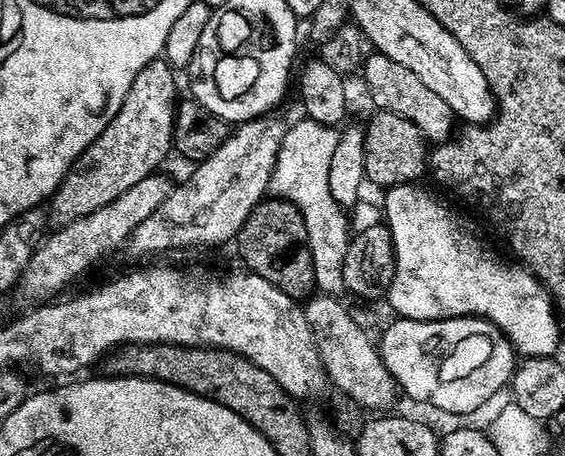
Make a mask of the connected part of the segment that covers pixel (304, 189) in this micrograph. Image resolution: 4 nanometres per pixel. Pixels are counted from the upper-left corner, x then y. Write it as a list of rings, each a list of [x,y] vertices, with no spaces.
[[[306,117],[299,119],[285,130],[273,172],[281,173],[281,177],[277,177],[277,189],[281,189],[279,199],[290,202],[297,210],[305,205],[303,213],[309,213],[307,229],[313,229],[313,246],[309,249],[317,249],[317,261],[310,261],[311,268],[314,268],[321,265],[321,217],[333,217],[333,221],[337,221],[343,212],[335,203],[329,185],[331,156],[335,153],[340,134],[332,126],[315,123]]]

